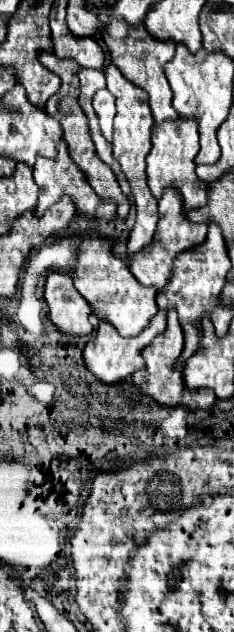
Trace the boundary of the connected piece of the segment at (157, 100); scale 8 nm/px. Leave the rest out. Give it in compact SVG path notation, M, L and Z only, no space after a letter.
M106 18L106 26L102 30L102 40L106 40L106 46L110 48L112 60L116 66L122 70L122 74L134 82L136 86L144 88L150 96L150 108L154 114L154 122L160 124L164 120L176 120L178 112L172 106L172 92L164 76L164 64L170 62L174 56L176 44L170 40L160 40L152 36L144 24L140 26L130 26L122 18Z

